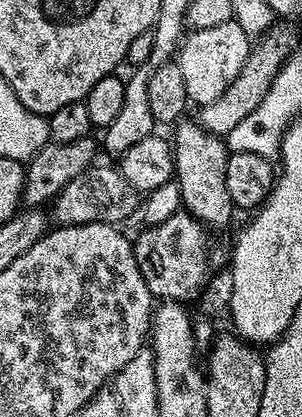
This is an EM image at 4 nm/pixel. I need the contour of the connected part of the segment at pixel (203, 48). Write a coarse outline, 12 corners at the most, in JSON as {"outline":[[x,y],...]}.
{"outline":[[235,21],[192,31],[178,62],[193,104],[218,101],[250,41]]}

